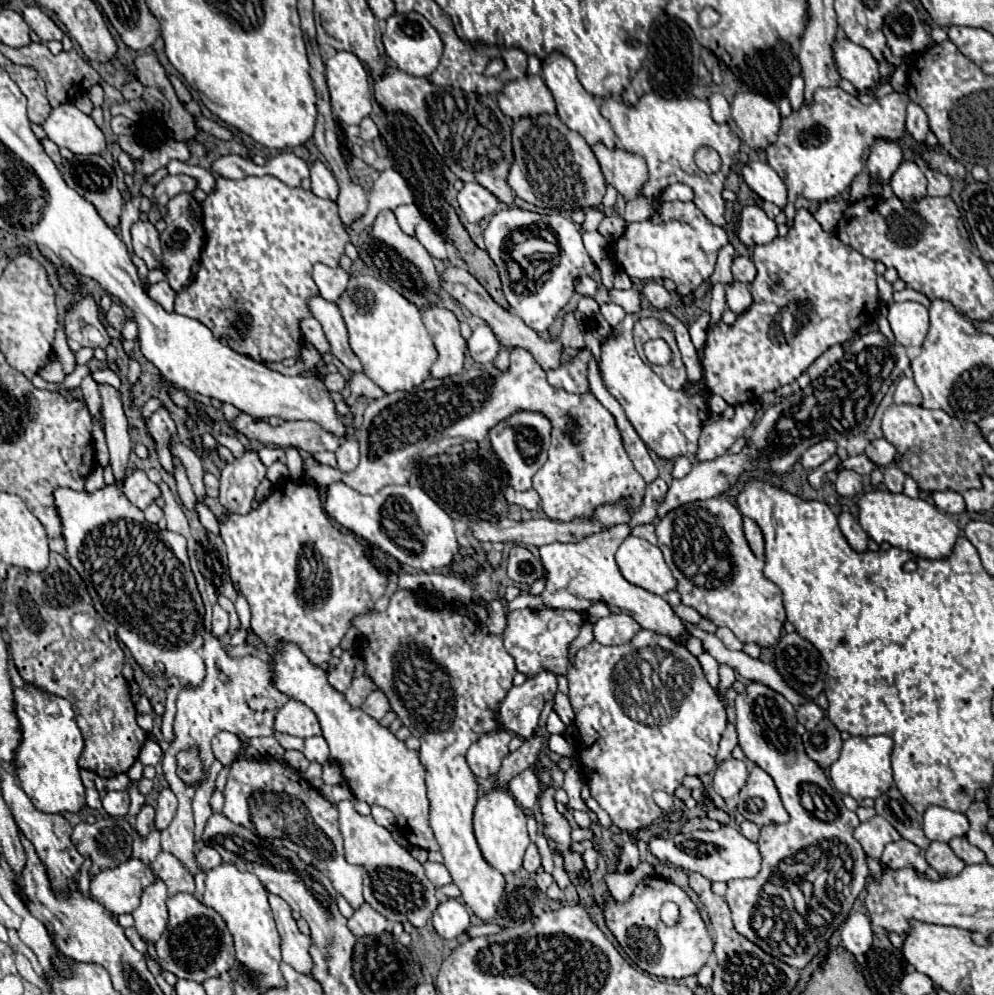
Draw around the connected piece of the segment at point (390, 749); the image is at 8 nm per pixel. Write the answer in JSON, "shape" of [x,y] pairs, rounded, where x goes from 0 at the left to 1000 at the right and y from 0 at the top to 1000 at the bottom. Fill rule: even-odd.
{"shape":[[[249,635],[247,647],[256,649],[258,657],[272,659],[276,691],[286,695],[290,702],[306,706],[318,718],[324,740],[332,750],[334,764],[338,764],[344,772],[346,784],[354,798],[372,810],[380,808],[394,814],[400,824],[400,834],[404,834],[404,840],[414,850],[441,854],[441,846],[431,828],[433,806],[429,800],[429,772],[423,766],[421,754],[410,754],[408,748],[400,744],[396,736],[392,736],[392,732],[384,730],[366,714],[354,712],[346,697],[332,689],[330,675],[316,669],[296,645],[282,645],[278,651],[272,651],[256,635]]]}

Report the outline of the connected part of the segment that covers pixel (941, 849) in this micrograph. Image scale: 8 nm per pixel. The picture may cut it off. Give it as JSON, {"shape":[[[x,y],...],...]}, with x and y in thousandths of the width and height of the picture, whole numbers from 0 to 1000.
{"shape":[[[938,846],[932,854],[932,866],[936,868],[936,872],[940,872],[946,878],[954,878],[954,880],[962,880],[962,876],[968,876],[968,872],[972,870],[956,852],[952,846]]]}

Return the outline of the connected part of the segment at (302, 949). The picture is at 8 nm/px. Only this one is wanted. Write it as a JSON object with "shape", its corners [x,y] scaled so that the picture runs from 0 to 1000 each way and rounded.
{"shape":[[[270,896],[270,907],[274,911],[276,917],[276,925],[280,929],[280,937],[284,941],[284,963],[288,969],[292,969],[294,973],[298,973],[300,977],[312,979],[314,975],[314,963],[310,961],[310,953],[312,953],[312,941],[306,941],[300,931],[298,925],[294,923],[294,915],[292,911],[278,898]]]}

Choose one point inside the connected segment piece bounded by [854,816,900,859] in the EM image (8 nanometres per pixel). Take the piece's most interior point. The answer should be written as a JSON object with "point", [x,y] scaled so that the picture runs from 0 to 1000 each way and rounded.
{"point":[879,838]}

